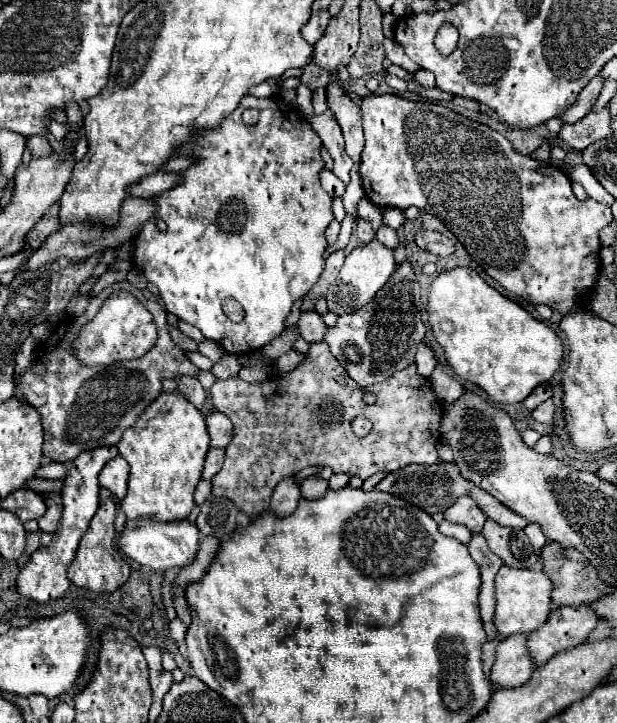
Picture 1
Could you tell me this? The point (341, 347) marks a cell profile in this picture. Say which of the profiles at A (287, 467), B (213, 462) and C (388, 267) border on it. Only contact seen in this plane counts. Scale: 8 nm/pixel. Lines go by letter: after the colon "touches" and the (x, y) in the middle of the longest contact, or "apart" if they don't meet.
A: touches (349, 375)
B: apart
C: touches (372, 297)

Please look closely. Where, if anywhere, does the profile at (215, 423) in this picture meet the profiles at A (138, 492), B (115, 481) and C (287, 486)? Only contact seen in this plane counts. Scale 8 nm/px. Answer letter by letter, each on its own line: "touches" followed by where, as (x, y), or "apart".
A: touches (207, 431)
B: apart
C: apart

